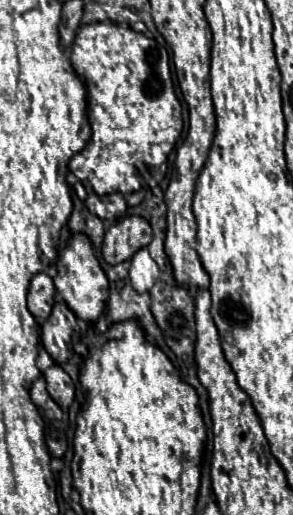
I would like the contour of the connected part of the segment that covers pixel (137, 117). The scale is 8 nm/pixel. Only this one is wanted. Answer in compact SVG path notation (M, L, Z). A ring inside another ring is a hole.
M113 22L83 24L77 30L75 42L71 46L71 64L87 84L91 142L71 158L69 170L83 182L89 192L97 194L131 194L145 186L159 184L167 172L167 156L183 128L181 102L175 96L167 50L153 38L147 38L129 26L123 28Z

